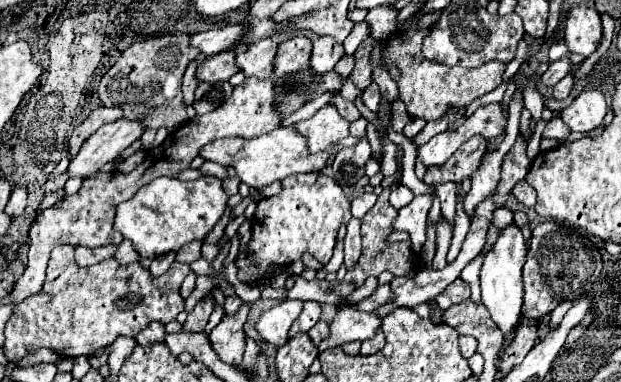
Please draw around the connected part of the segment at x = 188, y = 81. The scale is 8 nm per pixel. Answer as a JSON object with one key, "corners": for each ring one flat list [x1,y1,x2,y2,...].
{"corners":[[199,61,189,63,189,67,183,75,183,101,185,101,185,105,193,105,193,93,195,93,195,87,197,87,197,81,195,81,197,65,199,65]]}

